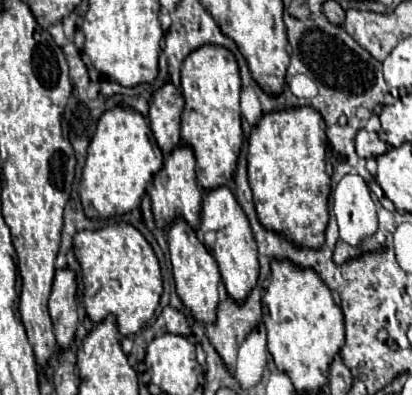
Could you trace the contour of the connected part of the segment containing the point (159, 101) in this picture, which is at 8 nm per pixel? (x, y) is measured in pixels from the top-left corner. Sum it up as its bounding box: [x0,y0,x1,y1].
[149,82,183,154]

